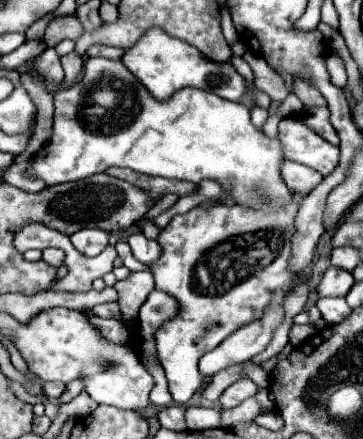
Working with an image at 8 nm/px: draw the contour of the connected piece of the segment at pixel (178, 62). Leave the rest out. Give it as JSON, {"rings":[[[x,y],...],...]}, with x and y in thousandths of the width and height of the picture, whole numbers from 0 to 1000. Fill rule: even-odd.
{"rings":[[[419,64],[413,73],[402,73],[369,109],[347,114],[336,141],[430,228],[463,228],[479,210],[512,196],[573,205],[639,232],[661,232],[678,214],[678,182],[645,159],[634,141],[584,141],[567,128],[556,128],[545,109],[529,109],[507,91],[463,82],[441,64]]]}

